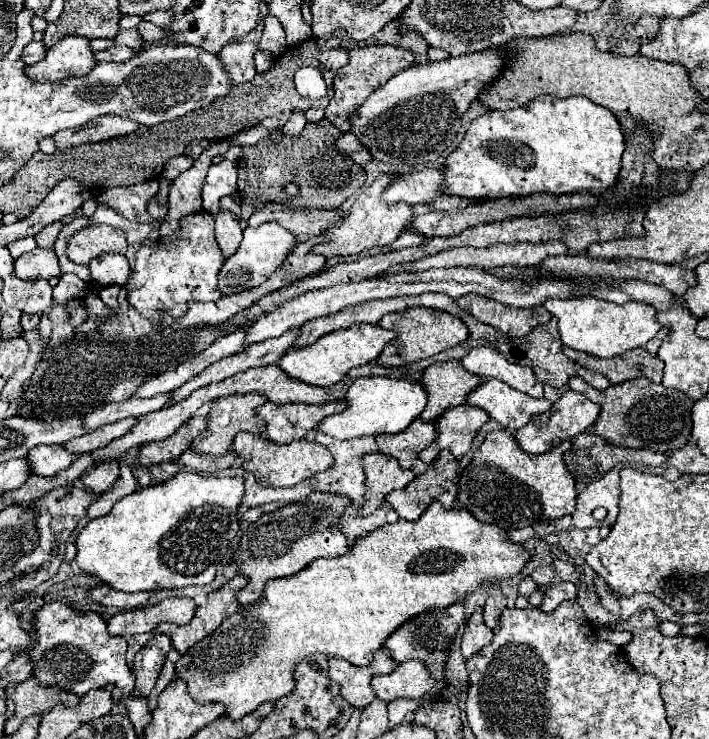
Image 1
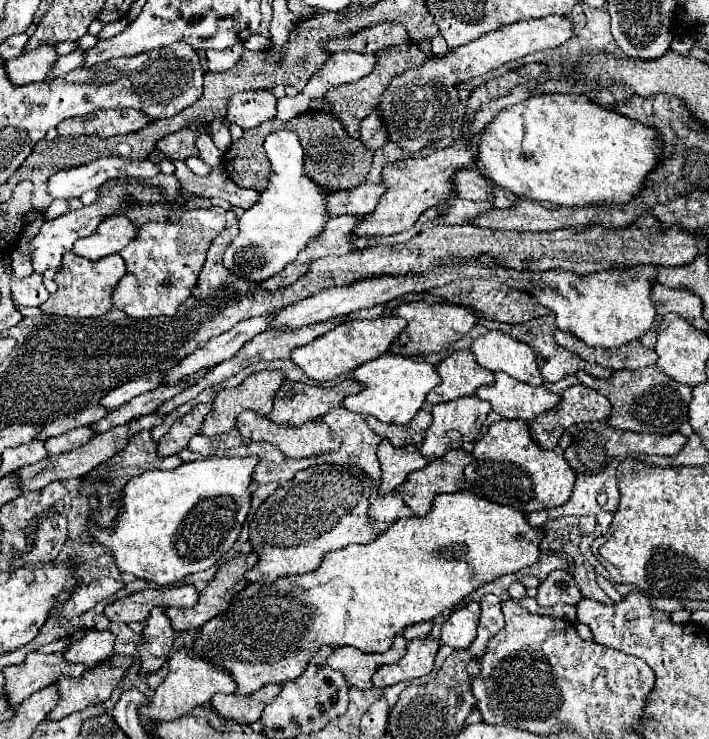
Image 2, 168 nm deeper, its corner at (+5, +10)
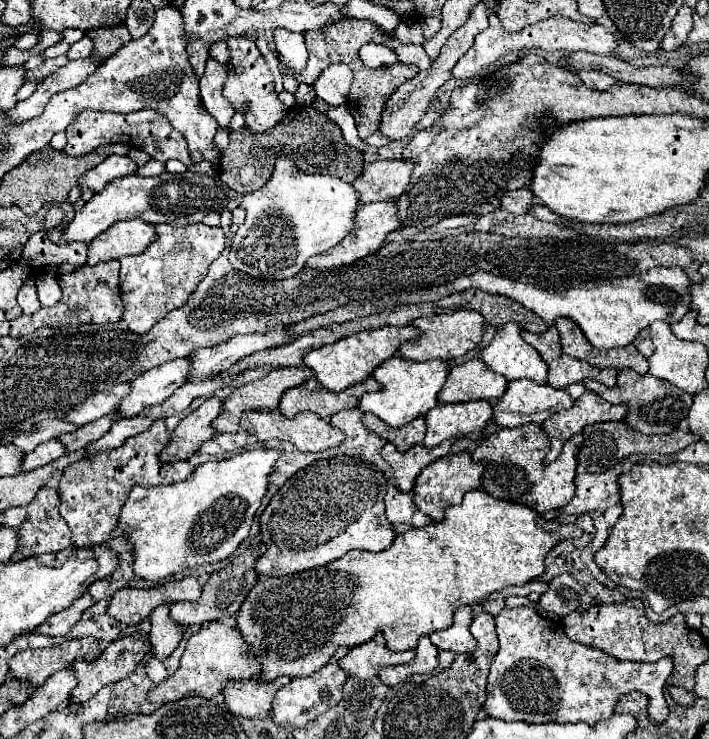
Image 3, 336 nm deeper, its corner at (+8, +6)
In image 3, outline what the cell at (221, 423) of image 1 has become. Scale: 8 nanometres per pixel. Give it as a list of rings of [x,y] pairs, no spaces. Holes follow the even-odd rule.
[[[282,368],[282,370],[272,370],[270,374],[266,374],[264,378],[256,380],[256,382],[250,382],[250,384],[244,384],[240,388],[236,388],[226,400],[224,400],[224,406],[222,406],[222,414],[214,420],[214,428],[218,432],[230,432],[234,434],[238,430],[238,422],[240,422],[240,416],[248,410],[276,410],[278,408],[278,402],[282,398],[282,394],[294,386],[300,386],[304,384],[308,378],[312,378],[314,372],[310,368]]]

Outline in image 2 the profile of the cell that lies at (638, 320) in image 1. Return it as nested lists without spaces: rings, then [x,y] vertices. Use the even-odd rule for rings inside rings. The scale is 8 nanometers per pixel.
[[[637,266],[623,274],[595,272],[579,276],[565,270],[551,270],[543,274],[545,288],[535,292],[533,298],[555,312],[559,330],[577,336],[589,346],[617,348],[631,340],[641,338],[655,320],[655,306],[651,302],[651,282],[655,280],[655,266]]]

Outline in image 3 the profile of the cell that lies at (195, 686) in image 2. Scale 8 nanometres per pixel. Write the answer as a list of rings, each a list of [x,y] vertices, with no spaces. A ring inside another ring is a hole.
[[[210,622],[206,628],[200,628],[196,634],[188,638],[188,646],[182,654],[180,668],[162,684],[154,686],[148,692],[148,698],[150,702],[158,702],[158,704],[174,702],[186,696],[214,698],[226,688],[228,680],[252,678],[258,674],[260,674],[260,662],[254,656],[250,656],[250,646],[242,638],[240,630],[236,626],[226,626],[224,622]]]

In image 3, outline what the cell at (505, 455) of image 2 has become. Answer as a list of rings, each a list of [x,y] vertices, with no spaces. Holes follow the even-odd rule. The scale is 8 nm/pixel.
[[[524,424],[518,428],[500,428],[484,438],[472,452],[474,460],[486,460],[486,472],[482,476],[482,488],[494,498],[510,500],[530,506],[538,514],[566,506],[574,496],[574,474],[578,444],[568,440],[556,462],[544,464],[550,444],[542,424]]]

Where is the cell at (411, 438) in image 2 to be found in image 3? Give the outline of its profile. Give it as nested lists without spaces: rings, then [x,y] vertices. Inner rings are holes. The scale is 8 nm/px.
[[[366,412],[362,416],[362,422],[364,422],[366,428],[370,428],[372,432],[376,432],[386,442],[392,442],[402,452],[406,452],[408,448],[420,444],[424,440],[424,434],[426,434],[426,424],[424,424],[424,418],[422,416],[420,418],[414,418],[412,422],[408,422],[406,426],[400,426],[400,428],[392,428],[388,424],[384,424],[372,412]]]

